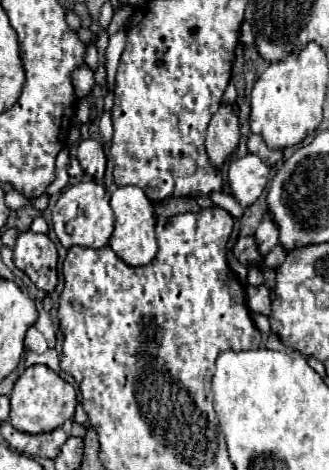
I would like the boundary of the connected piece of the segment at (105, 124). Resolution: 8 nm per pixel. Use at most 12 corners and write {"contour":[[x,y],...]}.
{"contour":[[110,111],[100,117],[100,135],[110,145],[112,117]]}

